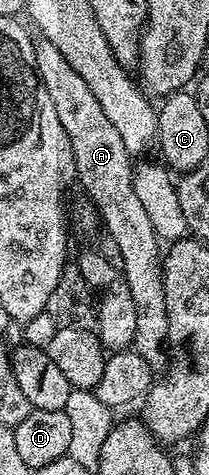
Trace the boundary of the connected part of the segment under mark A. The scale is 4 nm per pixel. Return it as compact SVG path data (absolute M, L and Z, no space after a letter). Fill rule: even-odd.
M43 39L37 40L35 47L36 74L40 76L46 91L50 91L54 111L58 111L58 119L70 139L76 164L76 181L88 192L87 200L94 206L102 222L103 232L114 237L123 256L124 282L126 287L130 287L130 299L134 299L137 315L131 348L142 355L146 363L150 363L153 374L163 374L168 367L168 316L162 272L162 245L134 191L133 158L126 151L126 143L122 143L118 130L110 124L110 119L106 119L98 98L82 80L82 75L78 75L78 71L74 71L74 67L62 59L62 51L58 51L54 43Z

